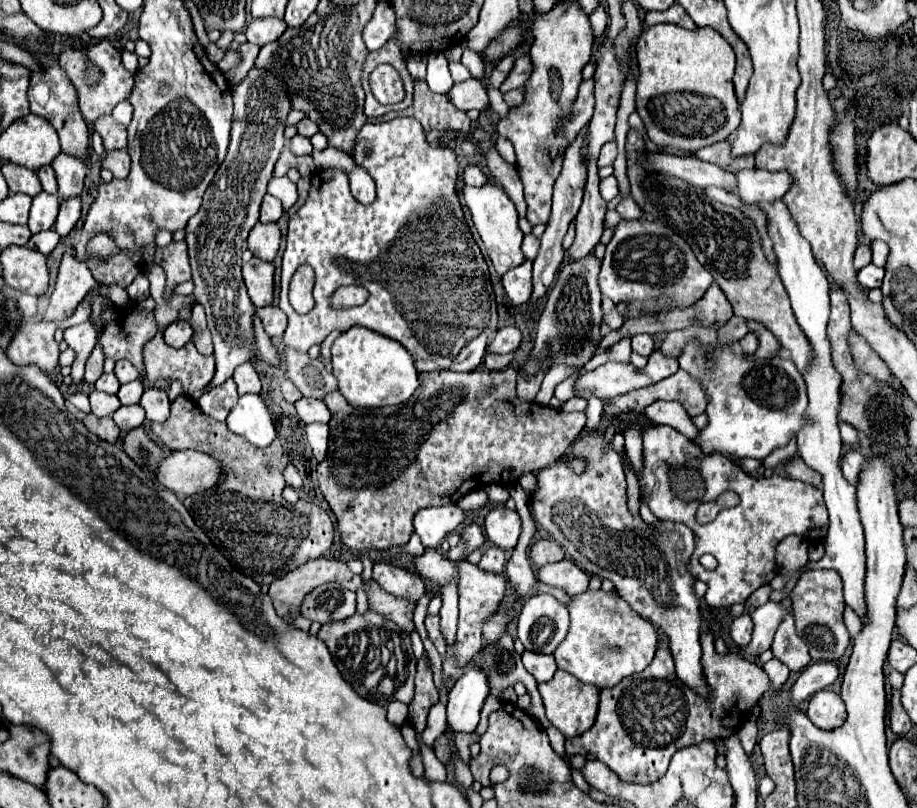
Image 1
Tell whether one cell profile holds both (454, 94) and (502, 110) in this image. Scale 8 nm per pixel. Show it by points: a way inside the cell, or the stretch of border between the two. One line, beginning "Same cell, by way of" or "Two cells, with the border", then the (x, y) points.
Two cells, with the border (485, 84), (490, 101), (490, 106), (488, 110)

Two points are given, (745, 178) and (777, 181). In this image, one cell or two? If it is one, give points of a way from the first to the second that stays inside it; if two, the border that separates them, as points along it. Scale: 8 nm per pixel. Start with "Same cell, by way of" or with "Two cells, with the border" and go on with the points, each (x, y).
Same cell, by way of (777, 186)

